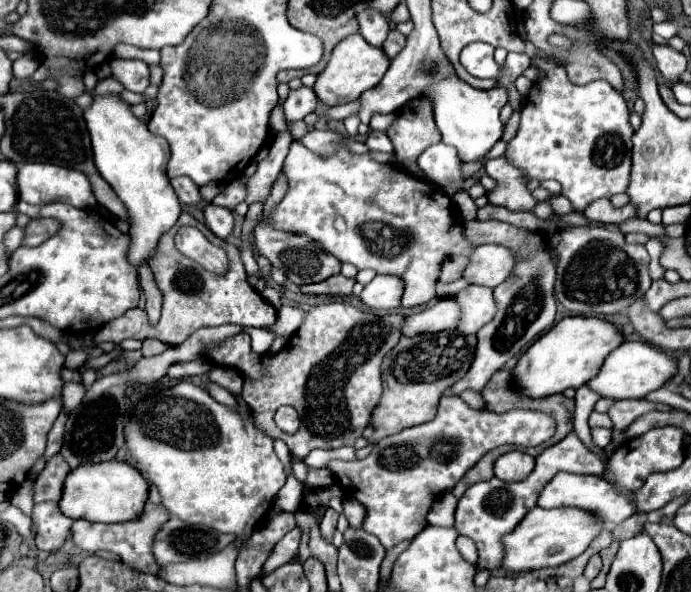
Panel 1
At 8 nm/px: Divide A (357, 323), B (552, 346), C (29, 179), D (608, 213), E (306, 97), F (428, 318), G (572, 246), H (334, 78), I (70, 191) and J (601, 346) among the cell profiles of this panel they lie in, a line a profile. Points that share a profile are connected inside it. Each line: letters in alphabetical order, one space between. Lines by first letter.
A
B J
C I
D
E
F
G
H

